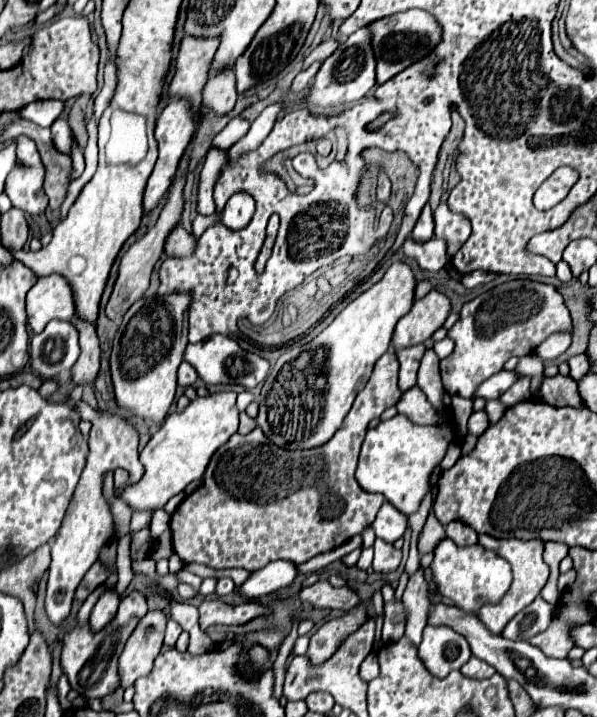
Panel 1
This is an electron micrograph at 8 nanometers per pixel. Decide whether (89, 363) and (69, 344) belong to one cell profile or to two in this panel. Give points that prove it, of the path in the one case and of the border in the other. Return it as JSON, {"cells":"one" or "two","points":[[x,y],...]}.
{"cells":"two","points":[[68,375],[71,370],[71,367],[75,365],[76,360],[79,358],[80,355],[79,334],[75,325],[73,325],[73,323],[71,322]]}

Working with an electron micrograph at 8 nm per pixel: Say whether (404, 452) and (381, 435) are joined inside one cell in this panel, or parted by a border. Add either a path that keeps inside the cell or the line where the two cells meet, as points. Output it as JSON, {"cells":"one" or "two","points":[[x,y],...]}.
{"cells":"one","points":[[392,444]]}

